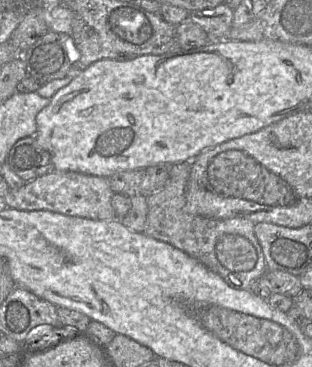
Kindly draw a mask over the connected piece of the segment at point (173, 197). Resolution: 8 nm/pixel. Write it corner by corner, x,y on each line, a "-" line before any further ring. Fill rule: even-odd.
179,162
170,167
170,177
167,183
159,191
147,196
148,215
144,233
172,245
198,260
222,277
229,286
235,289
249,290
251,283
255,279
265,276
268,271
263,250
255,236
255,223
242,217
216,219
187,213
185,211
185,192
190,176
190,162

